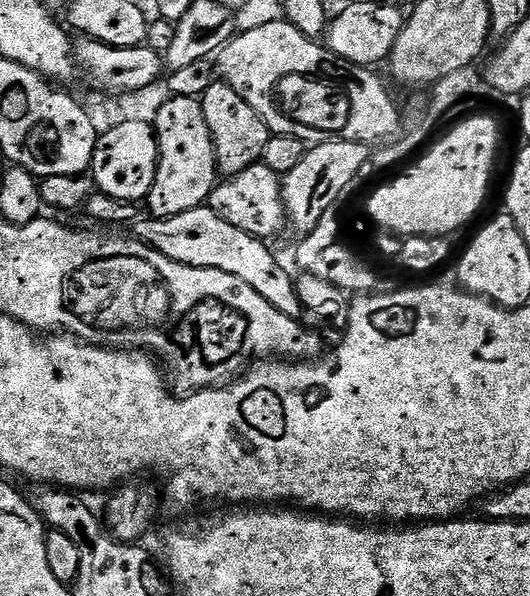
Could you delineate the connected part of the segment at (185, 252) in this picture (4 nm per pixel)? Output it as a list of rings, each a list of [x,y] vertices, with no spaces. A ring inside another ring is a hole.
[[[208,206],[190,209],[169,219],[144,217],[135,224],[134,230],[135,238],[170,257],[170,261],[178,261],[187,267],[218,269],[222,273],[230,273],[230,277],[246,281],[254,293],[262,293],[262,297],[266,297],[266,301],[270,301],[278,313],[293,317],[301,314],[300,298],[293,276],[288,276],[287,269],[268,248],[269,244],[250,233],[242,233],[242,229],[234,229],[230,221],[222,221],[222,217],[218,217],[218,213],[214,213]]]

